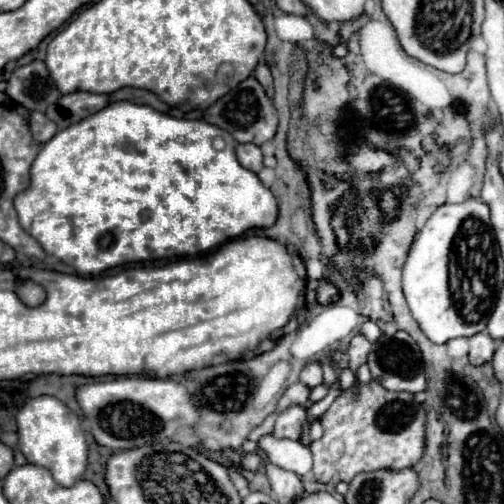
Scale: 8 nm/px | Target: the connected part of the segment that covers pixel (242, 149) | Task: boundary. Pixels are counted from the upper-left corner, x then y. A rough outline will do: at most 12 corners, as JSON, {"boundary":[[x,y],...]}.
{"boundary":[[238,144],[238,162],[260,172],[262,152],[256,144]]}

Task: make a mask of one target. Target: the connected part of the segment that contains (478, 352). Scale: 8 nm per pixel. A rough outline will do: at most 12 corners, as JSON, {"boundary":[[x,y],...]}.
{"boundary":[[488,332],[470,338],[470,364],[490,362],[496,340]]}

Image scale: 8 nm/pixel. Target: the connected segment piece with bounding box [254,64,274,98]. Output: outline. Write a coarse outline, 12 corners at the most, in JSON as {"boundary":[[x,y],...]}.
{"boundary":[[268,64],[254,70],[254,78],[264,86],[266,94],[274,96],[272,72]]}

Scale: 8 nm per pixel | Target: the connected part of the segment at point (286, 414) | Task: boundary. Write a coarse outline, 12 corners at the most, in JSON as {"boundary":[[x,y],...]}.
{"boundary":[[304,406],[278,414],[274,438],[298,440],[308,420]]}

